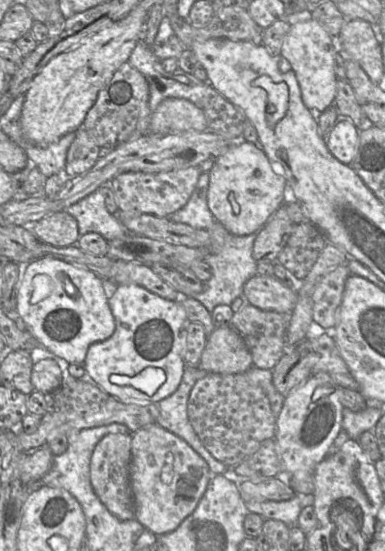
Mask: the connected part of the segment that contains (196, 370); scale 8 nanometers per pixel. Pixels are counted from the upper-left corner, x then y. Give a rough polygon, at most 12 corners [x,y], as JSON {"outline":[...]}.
{"outline":[[186,366],[178,388],[158,402],[155,423],[185,440],[223,474],[225,464],[203,446],[188,418],[194,384],[208,372]]}

